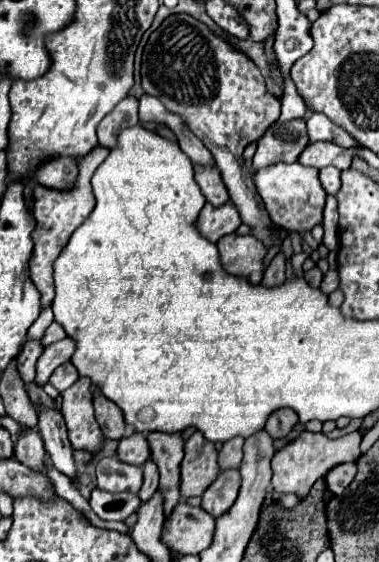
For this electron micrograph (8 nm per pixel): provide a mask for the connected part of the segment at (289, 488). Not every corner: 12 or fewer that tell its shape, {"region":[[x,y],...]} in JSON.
{"region":[[302,431],[272,457],[272,489],[306,497],[336,463],[360,457],[362,433]]}

